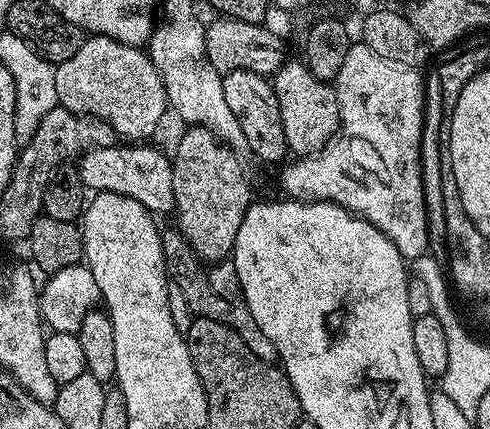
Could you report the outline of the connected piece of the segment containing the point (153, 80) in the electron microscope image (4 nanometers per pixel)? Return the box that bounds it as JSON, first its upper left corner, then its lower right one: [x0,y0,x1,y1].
[55,35,169,143]

